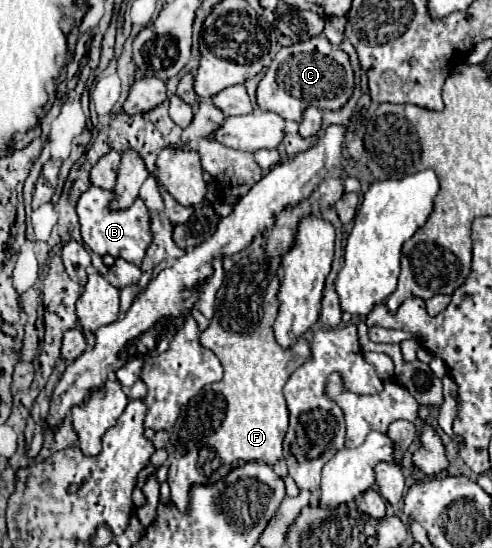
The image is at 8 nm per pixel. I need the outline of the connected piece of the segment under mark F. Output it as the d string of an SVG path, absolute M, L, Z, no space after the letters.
M240 257L232 265L232 269L224 277L224 285L216 293L214 317L206 331L200 333L200 343L216 353L224 367L224 377L218 383L206 385L198 397L188 403L188 417L178 427L174 425L170 433L170 469L168 469L168 485L174 503L180 509L188 507L188 493L192 483L214 483L222 479L230 469L240 467L248 461L262 461L266 465L274 465L282 457L282 441L288 429L288 409L282 397L282 387L286 385L290 373L304 365L310 357L310 349L306 349L306 341L298 339L290 349L282 349L274 339L274 319L278 313L278 287L280 279L270 269L264 259Z

